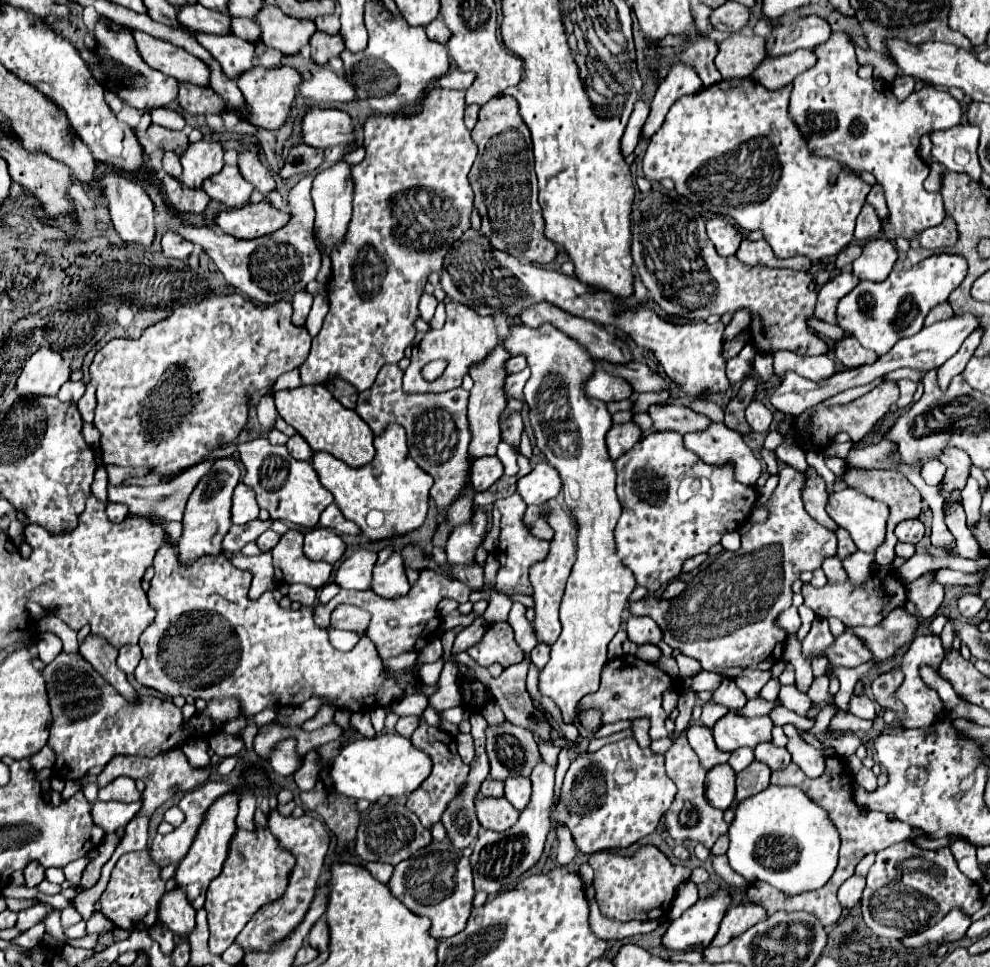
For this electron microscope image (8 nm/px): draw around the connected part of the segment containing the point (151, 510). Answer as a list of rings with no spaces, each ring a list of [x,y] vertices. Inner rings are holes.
[[[214,459],[202,461],[190,469],[186,469],[182,475],[178,475],[170,483],[162,483],[156,486],[142,487],[136,485],[118,485],[118,487],[108,487],[108,501],[110,503],[126,503],[129,512],[142,516],[159,516],[166,521],[180,521],[182,519],[182,509],[186,505],[186,499],[190,497],[192,489],[196,483],[210,471],[214,465]]]

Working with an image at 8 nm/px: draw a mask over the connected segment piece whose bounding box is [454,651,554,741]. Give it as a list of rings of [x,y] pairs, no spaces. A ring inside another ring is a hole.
[[[466,651],[458,653],[458,655],[454,657],[454,660],[460,661],[460,663],[466,663],[470,669],[474,669],[476,679],[484,681],[484,683],[490,687],[490,691],[492,691],[496,703],[502,707],[502,711],[504,711],[506,719],[510,719],[510,723],[514,723],[514,725],[518,725],[518,727],[524,727],[524,729],[532,731],[534,737],[538,737],[540,741],[550,741],[554,727],[550,725],[548,717],[546,717],[540,709],[534,707],[534,703],[532,703],[532,699],[530,699],[530,693],[526,691],[526,671],[528,671],[531,662],[530,655],[526,657],[522,663],[516,663],[516,665],[506,667],[506,669],[502,671],[500,677],[492,677],[492,675],[488,673],[488,669],[482,667],[482,665],[478,665],[478,663],[474,663]]]

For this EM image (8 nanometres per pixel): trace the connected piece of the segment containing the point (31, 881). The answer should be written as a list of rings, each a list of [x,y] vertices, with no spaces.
[[[30,861],[24,867],[24,877],[26,877],[28,887],[36,887],[44,879],[44,867],[38,861]]]

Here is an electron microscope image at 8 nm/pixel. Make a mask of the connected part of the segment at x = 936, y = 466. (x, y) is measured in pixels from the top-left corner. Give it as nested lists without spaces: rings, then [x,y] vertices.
[[[930,459],[930,461],[926,461],[924,465],[922,465],[922,469],[920,469],[920,475],[922,475],[922,479],[928,483],[928,485],[938,485],[940,481],[942,481],[942,477],[944,477],[944,465],[938,461],[938,459]]]

